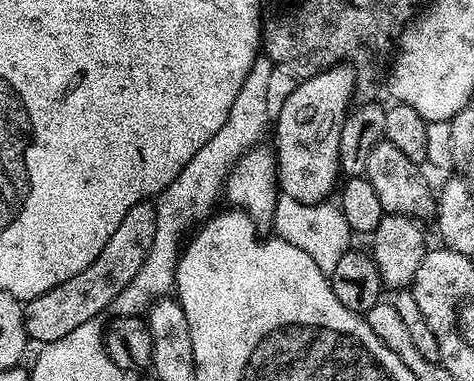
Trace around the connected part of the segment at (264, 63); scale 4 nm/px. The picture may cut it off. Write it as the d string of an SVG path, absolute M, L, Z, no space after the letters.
M256 56L249 74L245 74L245 82L241 82L241 90L237 90L237 99L234 100L233 106L229 106L229 118L225 118L221 130L217 130L217 134L213 134L213 138L209 138L209 142L205 142L205 146L201 146L201 150L197 150L197 154L189 158L185 170L181 170L181 174L173 178L171 185L159 193L154 201L157 231L153 234L153 246L149 246L149 254L141 270L137 270L133 281L125 286L111 304L110 311L115 316L140 315L156 300L172 293L176 278L175 268L179 264L185 237L212 215L216 207L214 204L221 200L227 176L237 161L251 148L256 147L266 132L268 135L269 121L273 116L271 79L274 78L275 72L277 73L276 65L272 64L268 56Z

